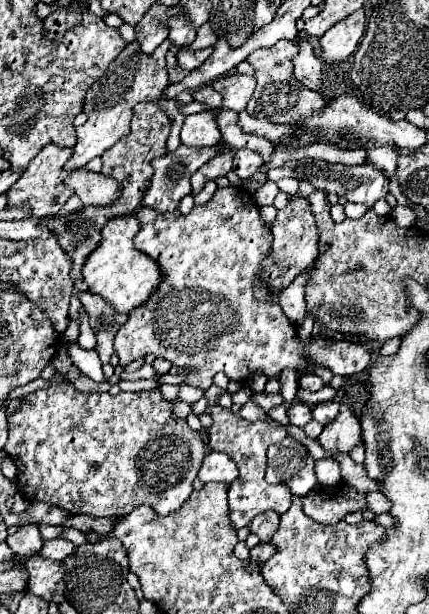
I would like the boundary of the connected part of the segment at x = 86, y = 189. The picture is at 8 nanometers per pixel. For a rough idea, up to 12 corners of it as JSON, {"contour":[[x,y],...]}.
{"contour":[[84,167],[64,185],[86,207],[106,207],[120,195],[120,183]]}

